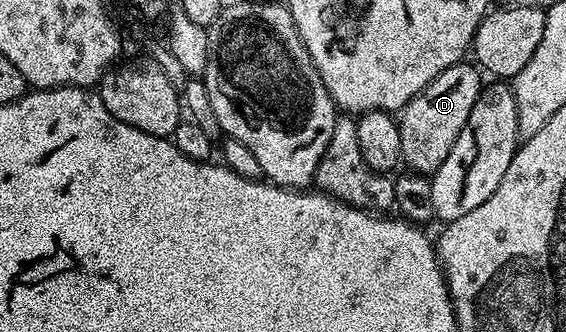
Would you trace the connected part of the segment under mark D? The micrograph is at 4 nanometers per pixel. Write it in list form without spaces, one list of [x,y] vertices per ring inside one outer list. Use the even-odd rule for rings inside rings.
[[[461,61],[450,65],[450,69],[442,69],[442,73],[422,89],[422,93],[414,96],[398,112],[402,137],[400,157],[407,170],[431,177],[438,165],[446,161],[450,149],[454,149],[454,141],[458,141],[458,133],[462,133],[466,121],[470,121],[470,109],[474,109],[474,101],[478,101],[482,90],[481,72],[469,63]]]

